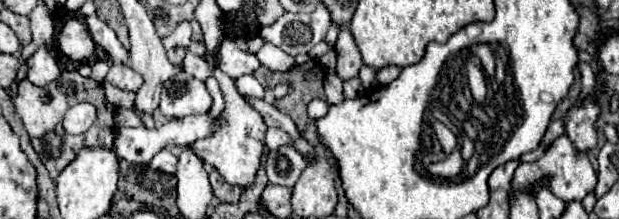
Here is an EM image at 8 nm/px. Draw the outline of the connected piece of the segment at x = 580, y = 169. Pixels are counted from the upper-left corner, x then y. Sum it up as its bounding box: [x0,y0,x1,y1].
[511,135,597,203]

